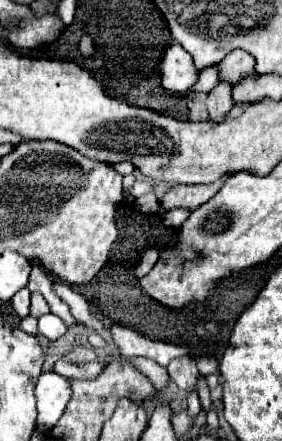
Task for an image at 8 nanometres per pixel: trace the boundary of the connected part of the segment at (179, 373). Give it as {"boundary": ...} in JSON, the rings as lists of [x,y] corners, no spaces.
{"boundary":[[[177,357],[167,365],[167,369],[169,369],[169,377],[175,381],[179,389],[189,391],[195,387],[199,371],[193,357]]]}

